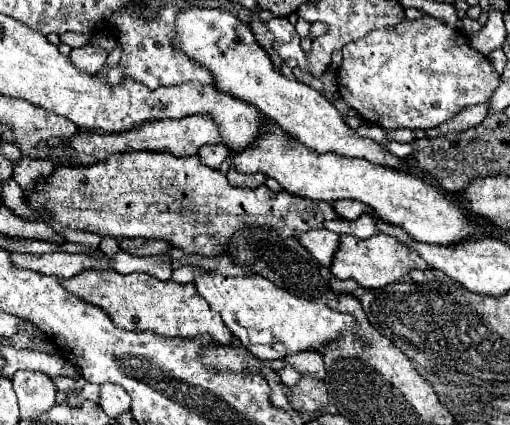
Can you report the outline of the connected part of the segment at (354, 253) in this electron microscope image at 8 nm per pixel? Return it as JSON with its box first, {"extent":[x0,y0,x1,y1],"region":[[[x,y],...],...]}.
{"extent":[332,234,428,288],"region":[[[376,234],[368,240],[360,240],[356,236],[342,236],[340,252],[336,252],[336,260],[332,264],[332,274],[340,280],[354,278],[364,288],[384,288],[386,284],[402,282],[412,270],[428,270],[428,264],[422,256],[388,234]]]}

